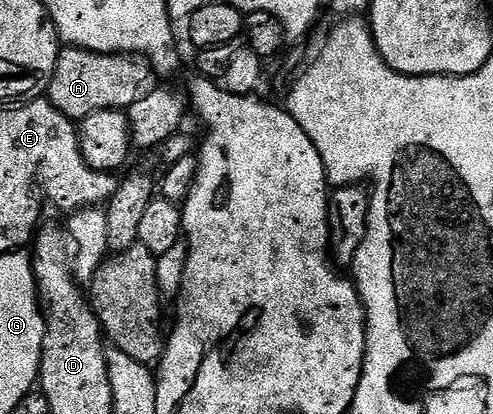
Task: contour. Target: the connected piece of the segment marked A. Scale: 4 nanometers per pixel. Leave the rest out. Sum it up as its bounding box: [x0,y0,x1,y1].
[46,46,157,124]

